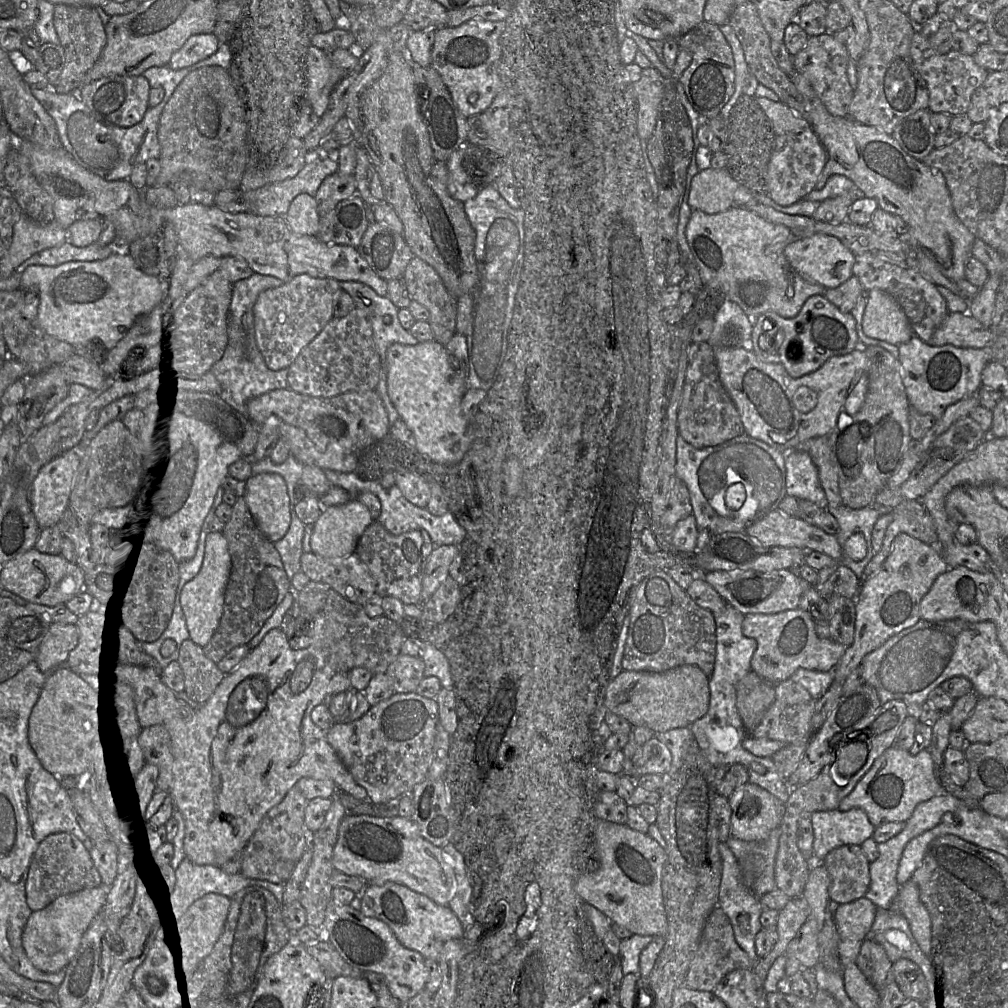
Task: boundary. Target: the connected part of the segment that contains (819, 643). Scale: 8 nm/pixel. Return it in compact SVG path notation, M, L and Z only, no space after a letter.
M800 608L774 614L746 614L742 631L746 637L757 641L757 648L751 660L751 671L772 683L789 679L799 668L816 671L833 670L847 647L831 638L820 638L815 631L813 618Z

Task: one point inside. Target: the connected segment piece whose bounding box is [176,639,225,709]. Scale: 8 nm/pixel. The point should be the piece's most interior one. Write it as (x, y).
(201, 675)

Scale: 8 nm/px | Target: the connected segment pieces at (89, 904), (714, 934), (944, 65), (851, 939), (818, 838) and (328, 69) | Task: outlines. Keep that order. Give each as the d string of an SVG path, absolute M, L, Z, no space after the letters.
M108 887L83 889L60 896L42 910L32 912L22 934L22 945L33 966L44 973L64 970L77 953L90 922L106 903Z
M716 907L706 921L700 945L685 979L685 986L697 991L714 992L721 980L739 969L752 970L755 961L737 944L731 921L721 907Z
M915 32L911 40L910 55L929 91L928 109L932 113L947 115L966 114L973 92L985 81L989 71L979 66L973 55L951 50L946 54L936 52L930 45L930 36Z
M866 897L839 904L833 918L839 935L838 956L842 965L855 963L861 944L870 931L877 907Z
M861 808L813 812L811 822L814 834L812 865L823 863L826 855L837 847L861 845L866 839L872 838L875 830Z
M310 46L306 56L307 66L307 100L319 117L323 115L330 100L330 94L345 73L337 69L330 55L315 46Z

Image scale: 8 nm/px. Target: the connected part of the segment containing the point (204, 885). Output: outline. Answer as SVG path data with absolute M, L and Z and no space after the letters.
M184 858L180 865L173 871L173 888L167 897L162 897L161 905L166 905L169 915L168 937L165 943L169 943L177 933L189 907L199 898L208 893L220 894L232 898L237 892L248 886L259 886L270 891L281 903L284 893L284 884L275 884L267 880L257 880L245 877L241 872L227 874L220 867L212 865L197 865Z

